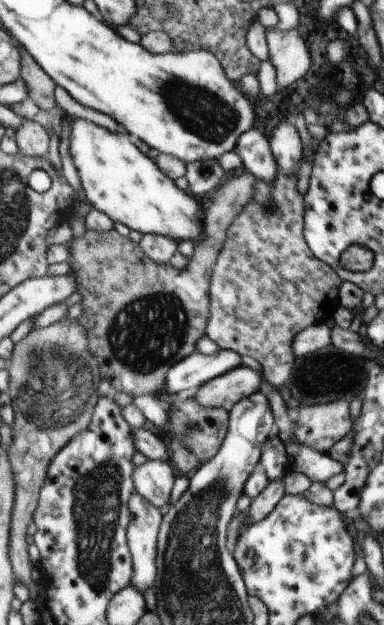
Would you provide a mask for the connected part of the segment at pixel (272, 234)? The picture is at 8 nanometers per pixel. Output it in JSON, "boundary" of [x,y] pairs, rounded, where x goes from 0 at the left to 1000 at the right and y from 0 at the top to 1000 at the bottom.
{"boundary":[[[729,270],[719,274],[719,286],[708,293],[688,293],[688,290],[667,290],[661,302],[656,302],[656,312],[646,318],[646,325],[635,328],[633,338],[612,349],[612,355],[591,366],[591,386],[583,387],[581,398],[573,400],[570,411],[563,414],[560,437],[549,442],[547,456],[547,515],[539,520],[542,542],[549,542],[573,560],[599,560],[615,565],[620,570],[646,570],[667,576],[680,587],[680,597],[714,619],[724,622],[732,616],[747,616],[750,600],[755,600],[758,589],[763,587],[768,563],[760,562],[763,544],[802,523],[813,523],[818,518],[865,517],[870,510],[870,501],[896,491],[885,488],[885,443],[870,430],[844,422],[839,416],[810,403],[810,398],[799,395],[797,386],[789,382],[789,315],[771,301],[771,278],[740,280]]]}

